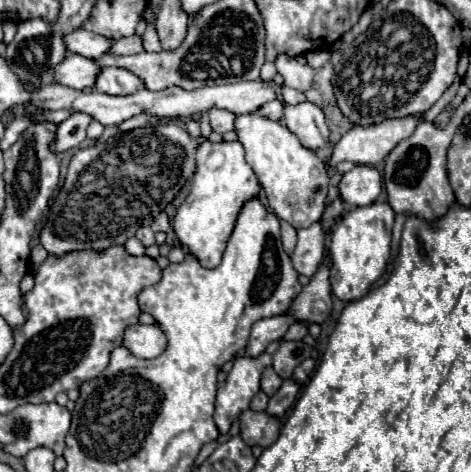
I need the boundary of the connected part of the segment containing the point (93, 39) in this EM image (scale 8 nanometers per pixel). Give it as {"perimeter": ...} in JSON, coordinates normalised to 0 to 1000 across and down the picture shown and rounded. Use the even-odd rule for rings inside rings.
{"perimeter":[[[161,64],[144,76],[136,76],[136,89],[153,114],[170,114],[183,123],[212,123],[234,110],[246,85],[187,68],[187,64]]]}

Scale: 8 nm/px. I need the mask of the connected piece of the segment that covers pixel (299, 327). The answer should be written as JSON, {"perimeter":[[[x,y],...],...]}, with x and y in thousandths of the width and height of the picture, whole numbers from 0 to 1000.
{"perimeter":[[[620,686],[603,708],[603,720],[641,720],[650,708],[654,708],[654,695],[645,686]]]}

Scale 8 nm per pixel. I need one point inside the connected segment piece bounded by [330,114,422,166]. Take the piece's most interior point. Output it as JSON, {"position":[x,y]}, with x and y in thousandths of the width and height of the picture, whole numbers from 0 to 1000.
{"position":[769,305]}

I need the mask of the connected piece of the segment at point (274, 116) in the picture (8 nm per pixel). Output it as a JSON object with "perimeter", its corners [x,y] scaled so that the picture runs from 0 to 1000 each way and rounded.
{"perimeter":[[[573,212],[573,216],[556,220],[556,225],[544,233],[544,242],[548,242],[548,246],[561,246],[561,250],[569,250],[569,254],[594,254],[594,250],[599,250],[599,233],[603,233],[599,216]]]}

